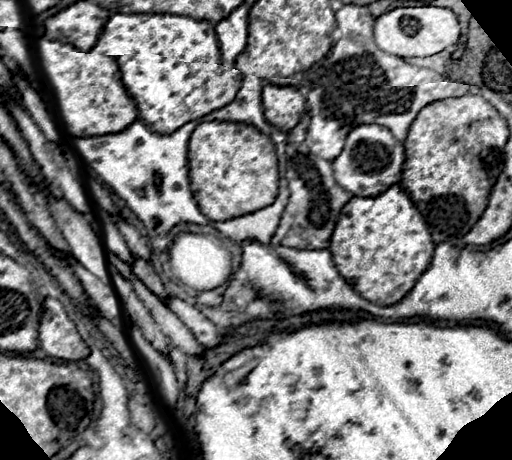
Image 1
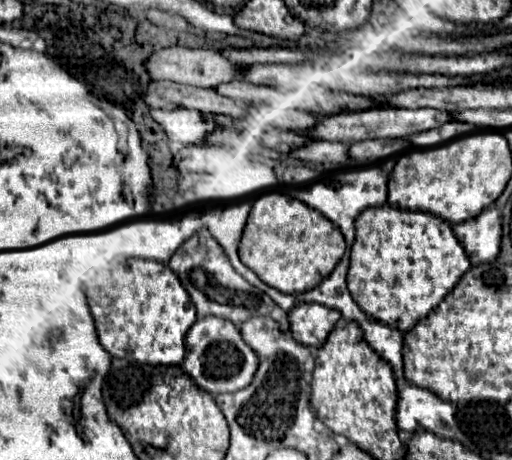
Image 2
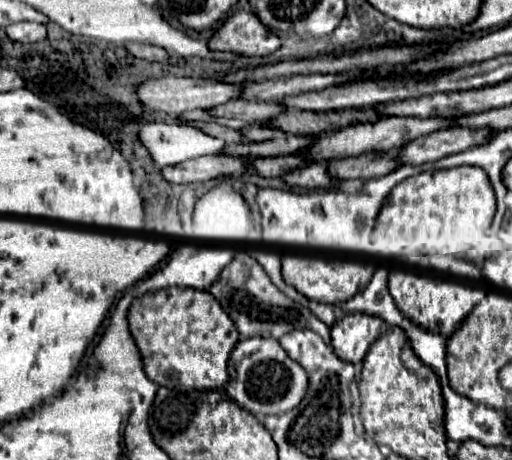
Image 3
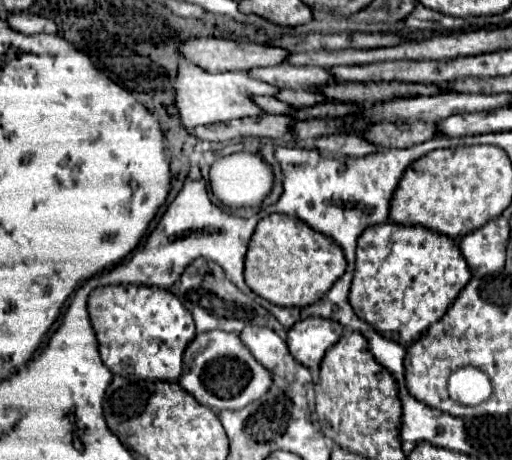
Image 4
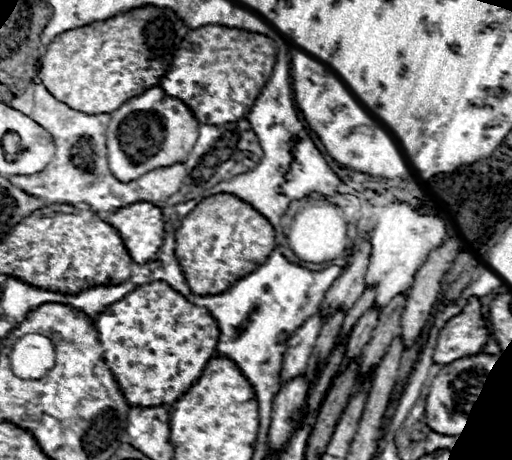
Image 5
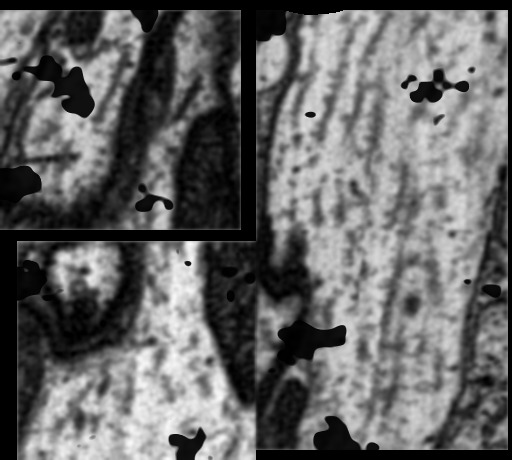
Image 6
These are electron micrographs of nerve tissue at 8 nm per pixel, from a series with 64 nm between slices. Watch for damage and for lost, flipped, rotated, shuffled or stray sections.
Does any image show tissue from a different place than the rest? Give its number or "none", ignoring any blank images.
6

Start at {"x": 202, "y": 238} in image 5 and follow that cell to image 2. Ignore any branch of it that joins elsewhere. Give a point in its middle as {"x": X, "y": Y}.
{"x": 290, "y": 246}

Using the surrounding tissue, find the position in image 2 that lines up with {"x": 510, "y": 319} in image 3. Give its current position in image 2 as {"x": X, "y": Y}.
{"x": 470, "y": 323}

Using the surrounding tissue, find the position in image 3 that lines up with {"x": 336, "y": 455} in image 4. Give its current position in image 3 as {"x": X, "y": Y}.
{"x": 386, "y": 459}

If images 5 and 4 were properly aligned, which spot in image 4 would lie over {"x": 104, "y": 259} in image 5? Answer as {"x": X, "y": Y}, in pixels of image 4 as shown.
{"x": 353, "y": 361}

